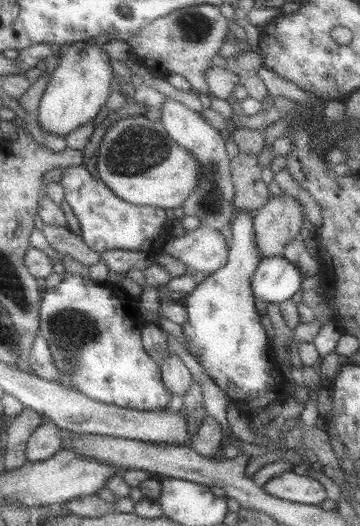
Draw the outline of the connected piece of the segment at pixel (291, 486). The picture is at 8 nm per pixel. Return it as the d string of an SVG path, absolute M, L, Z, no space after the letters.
M288 472L270 480L265 489L274 497L302 504L320 505L328 500L326 486L310 474L300 476L296 472Z

